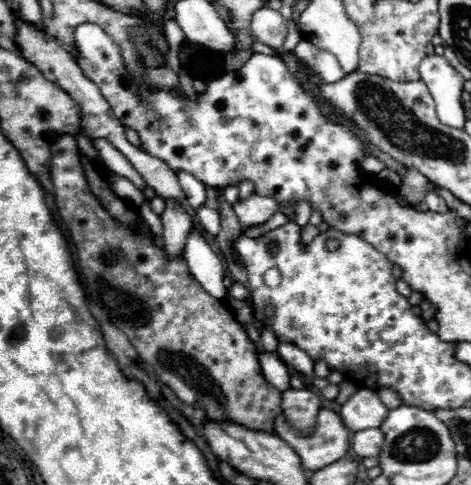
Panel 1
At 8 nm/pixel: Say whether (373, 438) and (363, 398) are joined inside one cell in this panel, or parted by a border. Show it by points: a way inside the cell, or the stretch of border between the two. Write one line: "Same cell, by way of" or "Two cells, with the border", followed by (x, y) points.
Two cells, with the border (351, 434), (360, 432), (361, 430), (368, 430), (369, 428), (380, 428)

